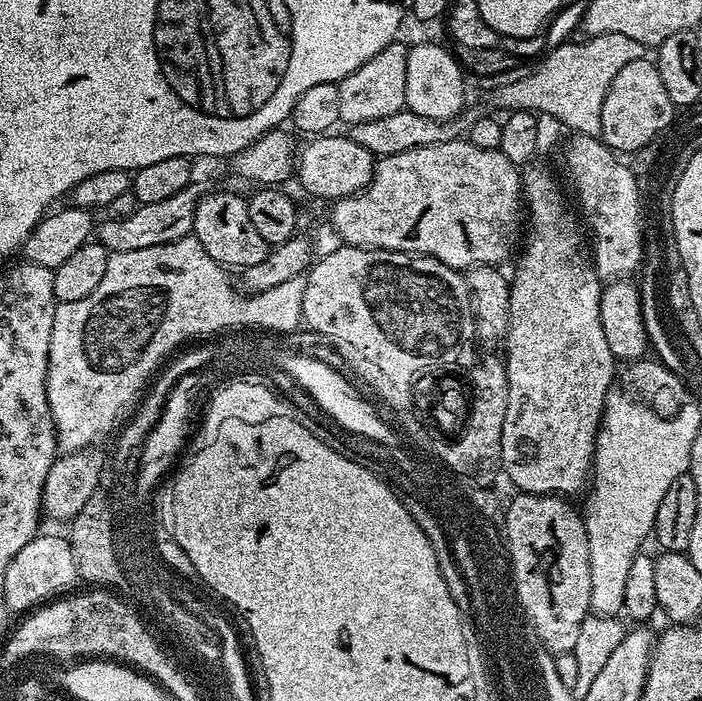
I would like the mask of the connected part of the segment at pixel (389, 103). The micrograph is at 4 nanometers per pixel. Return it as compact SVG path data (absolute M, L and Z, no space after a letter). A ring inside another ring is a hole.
M400 42L387 44L374 54L374 58L370 58L370 62L358 66L354 74L339 81L338 114L345 125L374 122L374 118L386 118L386 114L394 114L405 107L407 57L408 48L405 45L400 45Z

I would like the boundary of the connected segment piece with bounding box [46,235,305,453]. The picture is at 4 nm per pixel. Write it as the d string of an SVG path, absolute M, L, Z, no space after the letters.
M195 235L183 236L172 244L111 253L106 262L106 275L91 294L78 302L57 303L54 330L50 330L46 398L56 427L56 443L65 453L93 447L100 442L96 440L102 439L115 426L119 416L127 417L137 407L145 391L144 383L153 379L154 373L165 363L164 356L171 357L183 340L208 336L223 328L263 329L280 334L301 327L304 276L282 282L282 286L265 292L241 294L227 274L225 265L210 258Z

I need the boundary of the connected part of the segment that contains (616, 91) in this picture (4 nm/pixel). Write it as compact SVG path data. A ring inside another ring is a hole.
M645 58L638 62L629 62L610 82L610 90L606 90L606 102L602 102L602 126L599 139L617 154L633 154L650 143L657 136L667 133L672 124L674 106L670 102L670 94L666 94L666 86L662 86L662 74L658 74L655 63Z

